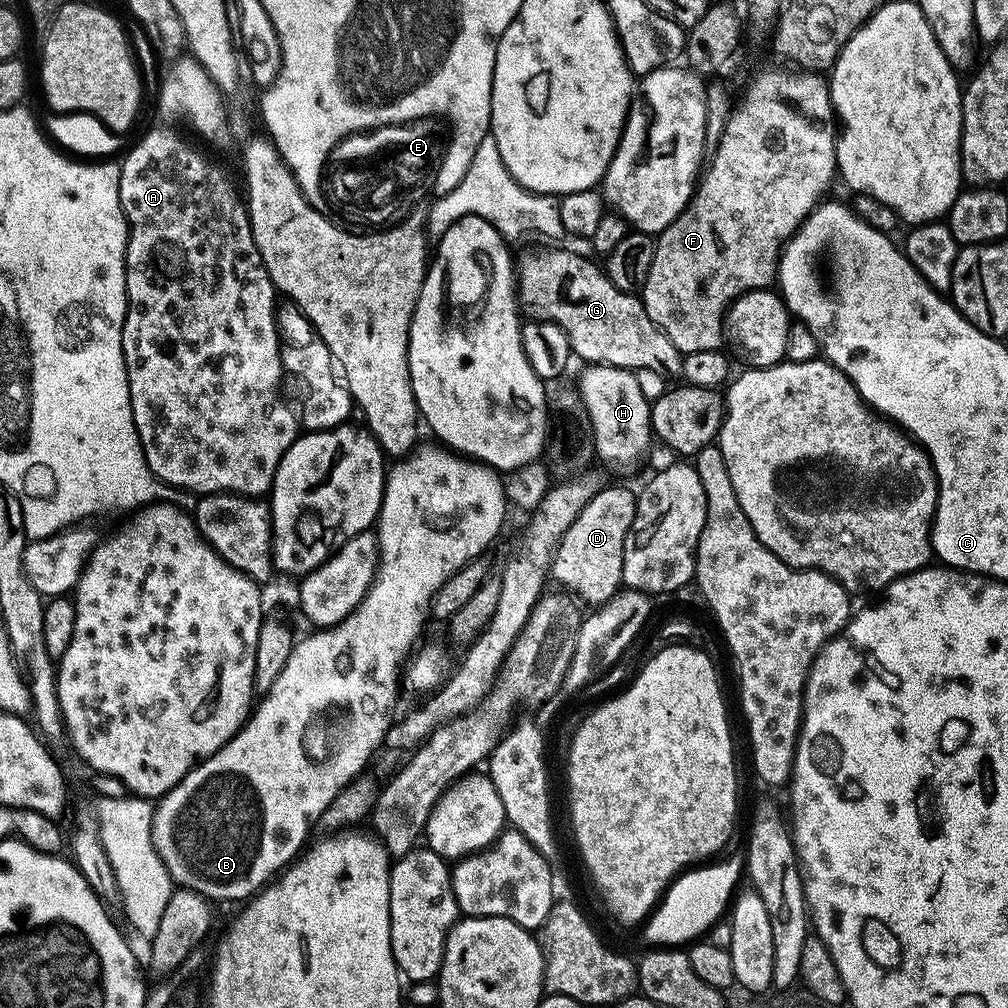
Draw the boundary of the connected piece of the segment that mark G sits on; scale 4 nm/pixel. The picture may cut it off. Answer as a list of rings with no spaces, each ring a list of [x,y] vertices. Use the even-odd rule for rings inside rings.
[[[560,246],[518,256],[518,300],[523,311],[537,320],[555,318],[566,330],[573,353],[588,364],[610,361],[619,368],[658,370],[665,377],[679,377],[684,356],[646,314],[643,299],[618,290],[586,257],[556,247]]]

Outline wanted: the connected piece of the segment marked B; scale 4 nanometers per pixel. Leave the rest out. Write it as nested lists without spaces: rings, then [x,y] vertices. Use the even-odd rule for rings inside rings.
[[[440,446],[435,447],[424,449],[421,447],[413,451],[399,462],[393,463],[396,465],[393,468],[391,465],[387,473],[384,481],[384,501],[380,503],[378,517],[381,559],[376,577],[368,587],[364,600],[349,616],[342,618],[342,622],[333,624],[331,628],[313,631],[313,636],[308,636],[305,640],[297,639],[293,643],[292,653],[286,666],[282,666],[282,674],[278,674],[274,686],[270,686],[270,690],[263,693],[261,700],[264,701],[261,704],[259,701],[255,705],[254,711],[244,721],[244,727],[237,732],[234,738],[230,738],[230,742],[226,742],[226,746],[219,748],[210,758],[200,761],[165,796],[159,797],[152,814],[152,837],[166,870],[172,876],[173,885],[190,888],[207,896],[213,902],[219,902],[219,900],[247,901],[253,894],[259,893],[277,873],[288,868],[301,855],[302,849],[309,843],[307,842],[308,835],[313,835],[316,820],[334,802],[339,792],[361,775],[360,771],[367,766],[368,759],[376,752],[376,747],[379,749],[383,745],[384,735],[390,727],[388,715],[391,714],[392,703],[396,700],[396,670],[401,669],[406,655],[413,649],[412,643],[419,638],[420,631],[424,628],[424,619],[426,621],[429,619],[432,595],[459,568],[465,568],[471,560],[481,559],[485,555],[484,551],[495,542],[496,535],[499,534],[500,527],[504,524],[506,501],[501,473],[497,469],[489,468],[488,465],[475,460],[469,460],[451,450],[445,450]]]

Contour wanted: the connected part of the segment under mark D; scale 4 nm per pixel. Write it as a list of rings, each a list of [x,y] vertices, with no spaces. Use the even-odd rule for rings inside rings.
[[[601,487],[594,494],[594,498],[590,498],[590,502],[586,502],[582,514],[578,514],[578,518],[574,518],[570,530],[566,530],[562,542],[556,547],[550,569],[551,579],[553,581],[556,579],[564,587],[561,589],[567,590],[573,597],[579,598],[581,601],[584,599],[588,606],[605,604],[615,592],[621,591],[624,543],[634,522],[636,498],[637,493],[631,492],[628,488]]]

